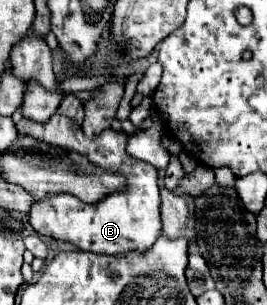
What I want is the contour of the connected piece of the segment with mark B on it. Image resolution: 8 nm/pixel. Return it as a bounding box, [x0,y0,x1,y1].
[16,113,162,253]

